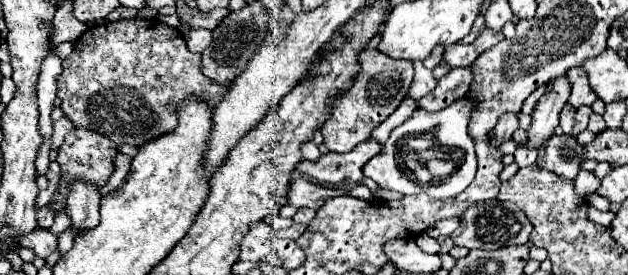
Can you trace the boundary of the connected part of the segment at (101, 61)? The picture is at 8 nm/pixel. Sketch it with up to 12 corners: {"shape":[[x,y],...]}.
{"shape":[[157,19],[87,29],[57,77],[75,127],[139,147],[227,89]]}

